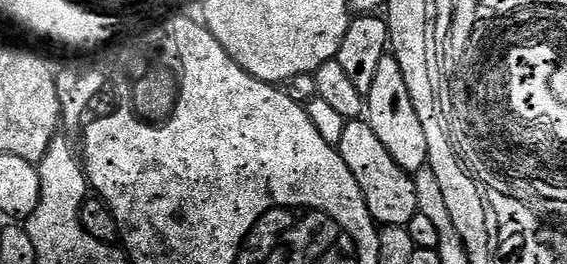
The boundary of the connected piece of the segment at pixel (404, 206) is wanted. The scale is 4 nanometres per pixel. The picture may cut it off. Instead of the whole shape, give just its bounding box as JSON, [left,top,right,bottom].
[338,119,420,228]

